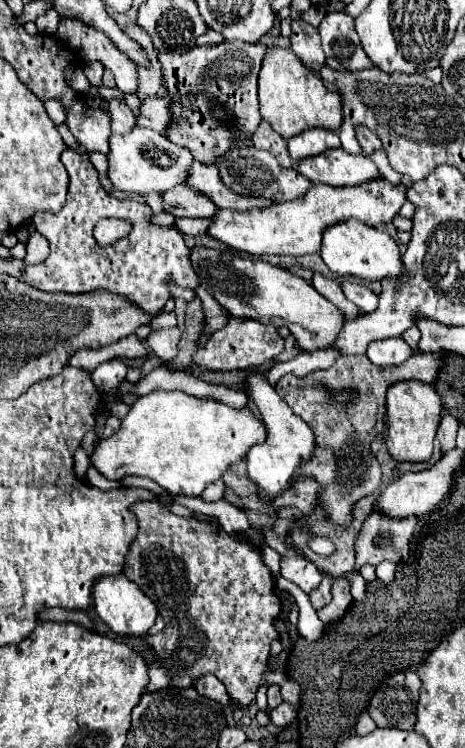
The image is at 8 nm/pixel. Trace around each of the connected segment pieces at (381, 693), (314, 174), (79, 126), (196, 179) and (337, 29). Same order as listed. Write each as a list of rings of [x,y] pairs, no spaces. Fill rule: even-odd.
[[[401,671],[381,683],[369,703],[377,727],[413,729],[421,679],[415,671]]]
[[[329,149],[313,159],[303,159],[297,169],[311,183],[327,183],[333,187],[353,187],[381,179],[377,165],[369,157],[349,155],[343,149]]]
[[[75,99],[67,107],[65,119],[69,131],[87,151],[99,151],[107,155],[109,151],[109,135],[111,135],[111,119],[107,109],[89,109],[83,99]]]
[[[193,161],[189,165],[189,179],[185,179],[185,185],[193,187],[195,191],[201,191],[201,195],[207,195],[217,205],[217,209],[249,211],[249,209],[271,205],[269,199],[243,197],[229,191],[217,175],[217,165],[203,165],[199,161]]]
[[[329,13],[319,25],[323,51],[327,57],[337,59],[345,69],[359,71],[373,67],[373,61],[365,55],[359,37],[355,33],[353,17],[345,13]]]

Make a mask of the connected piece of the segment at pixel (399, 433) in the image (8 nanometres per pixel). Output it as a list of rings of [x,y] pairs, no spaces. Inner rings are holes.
[[[399,381],[387,391],[387,451],[397,461],[429,461],[433,453],[433,439],[441,421],[441,399],[427,383]]]

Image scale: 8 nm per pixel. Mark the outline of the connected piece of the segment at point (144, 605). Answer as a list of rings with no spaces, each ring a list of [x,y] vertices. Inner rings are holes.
[[[123,573],[113,577],[101,577],[93,587],[93,603],[101,621],[107,623],[119,635],[145,637],[157,617],[157,607],[153,605],[153,601],[147,599],[143,591],[135,583],[131,583]]]

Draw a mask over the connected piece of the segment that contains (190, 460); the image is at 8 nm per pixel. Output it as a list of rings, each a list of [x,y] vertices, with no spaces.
[[[153,391],[153,395],[143,395],[129,407],[129,413],[121,419],[119,431],[95,445],[91,465],[107,479],[121,481],[129,475],[147,477],[171,495],[199,497],[205,485],[217,481],[229,465],[241,461],[247,455],[249,447],[263,441],[265,427],[257,417],[253,417],[249,409],[237,411],[213,399],[197,399],[183,391]]]

